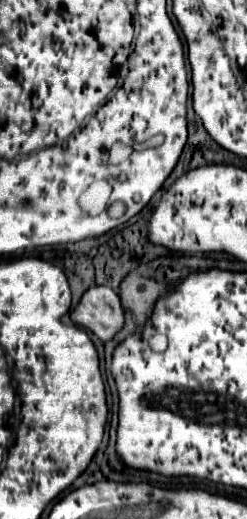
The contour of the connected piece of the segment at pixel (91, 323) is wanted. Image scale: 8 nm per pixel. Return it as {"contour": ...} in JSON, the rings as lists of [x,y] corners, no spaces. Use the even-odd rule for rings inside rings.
{"contour":[[[91,286],[71,312],[73,324],[91,330],[99,340],[113,338],[123,326],[123,306],[115,290]]]}

